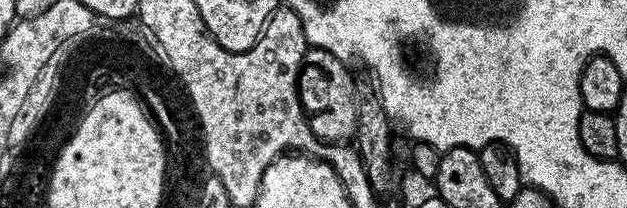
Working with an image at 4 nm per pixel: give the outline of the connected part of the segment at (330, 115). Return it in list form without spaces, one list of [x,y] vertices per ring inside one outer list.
[[[314,47],[306,50],[305,62],[301,64],[301,72],[297,78],[297,96],[301,98],[301,107],[309,121],[309,127],[315,137],[322,143],[341,143],[344,139],[352,140],[357,134],[357,104],[359,94],[353,88],[353,75],[348,71],[346,60],[335,57],[323,49]]]

